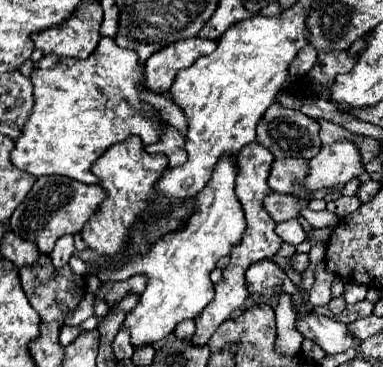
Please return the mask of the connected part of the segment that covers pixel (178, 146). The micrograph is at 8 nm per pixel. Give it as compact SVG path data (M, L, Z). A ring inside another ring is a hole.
M166 126L166 130L160 134L158 142L148 144L144 150L148 150L152 154L152 150L166 154L170 160L170 166L180 166L186 160L186 150L184 150L184 136L174 128L174 126Z

